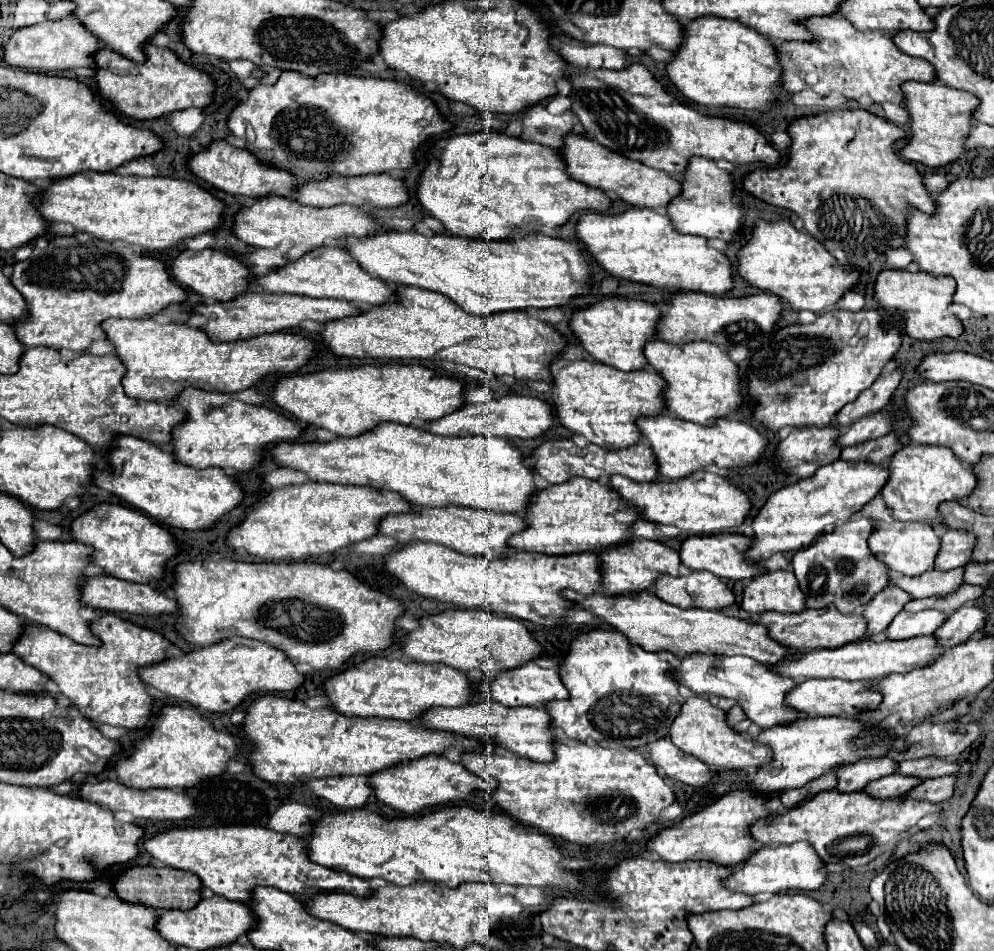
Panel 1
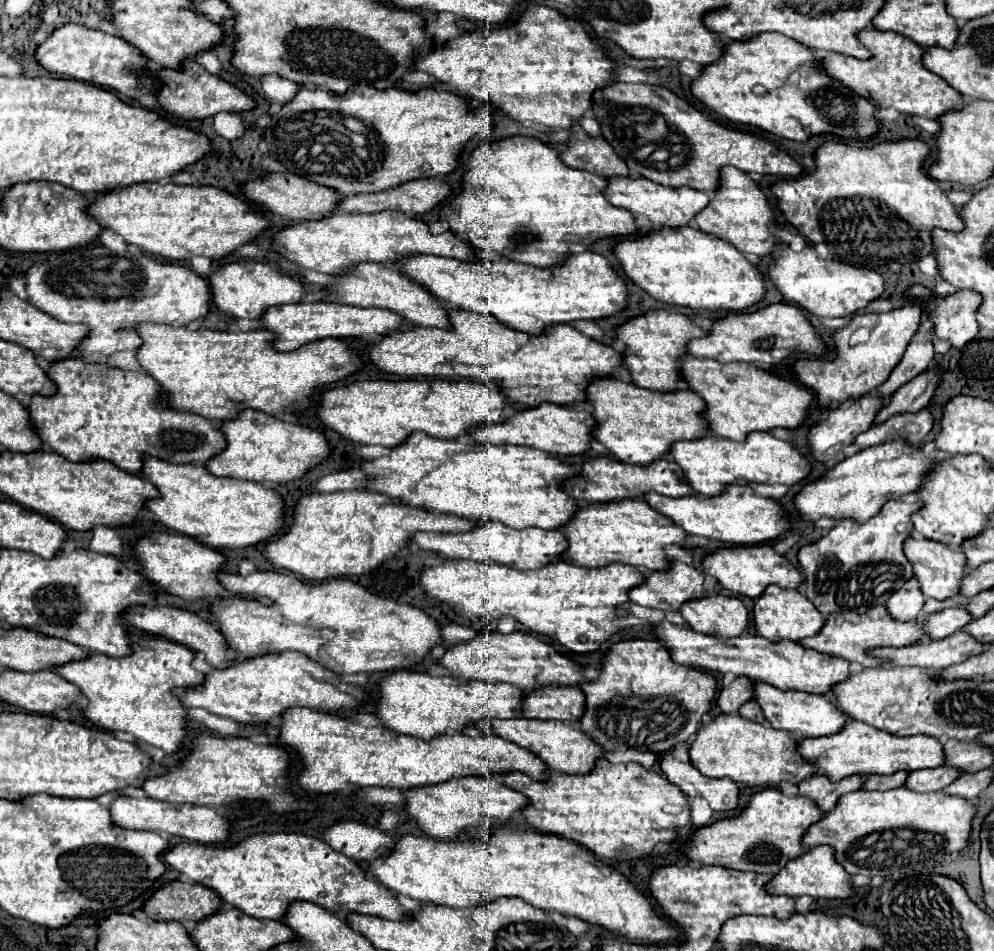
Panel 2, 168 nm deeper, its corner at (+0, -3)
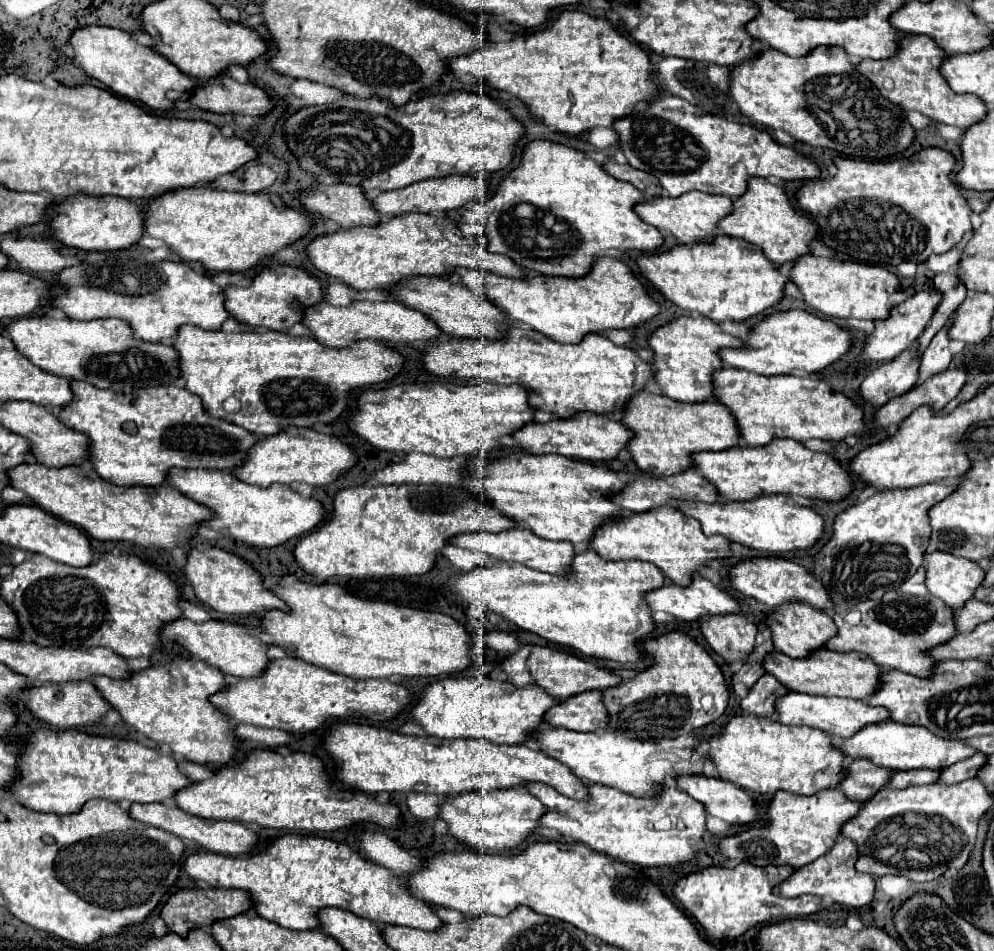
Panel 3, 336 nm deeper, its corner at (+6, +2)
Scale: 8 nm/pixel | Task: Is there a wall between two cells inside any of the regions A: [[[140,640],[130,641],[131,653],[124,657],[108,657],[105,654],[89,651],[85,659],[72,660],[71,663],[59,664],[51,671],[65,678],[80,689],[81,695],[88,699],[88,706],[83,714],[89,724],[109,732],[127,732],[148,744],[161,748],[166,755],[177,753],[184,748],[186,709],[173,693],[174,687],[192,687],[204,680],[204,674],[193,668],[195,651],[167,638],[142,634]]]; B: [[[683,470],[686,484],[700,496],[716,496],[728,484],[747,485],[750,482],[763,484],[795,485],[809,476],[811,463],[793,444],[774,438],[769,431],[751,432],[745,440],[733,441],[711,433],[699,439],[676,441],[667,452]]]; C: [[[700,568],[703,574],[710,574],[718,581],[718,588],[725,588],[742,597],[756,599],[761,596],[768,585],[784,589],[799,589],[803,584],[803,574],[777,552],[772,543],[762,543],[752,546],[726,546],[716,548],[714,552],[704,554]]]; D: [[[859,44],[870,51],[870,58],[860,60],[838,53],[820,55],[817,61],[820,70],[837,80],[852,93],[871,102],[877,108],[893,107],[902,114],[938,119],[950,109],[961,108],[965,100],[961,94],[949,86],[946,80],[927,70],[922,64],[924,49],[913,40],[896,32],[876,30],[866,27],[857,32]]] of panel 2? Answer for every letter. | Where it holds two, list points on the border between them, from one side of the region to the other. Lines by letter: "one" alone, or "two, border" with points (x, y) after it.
A: one
B: one
C: one
D: one

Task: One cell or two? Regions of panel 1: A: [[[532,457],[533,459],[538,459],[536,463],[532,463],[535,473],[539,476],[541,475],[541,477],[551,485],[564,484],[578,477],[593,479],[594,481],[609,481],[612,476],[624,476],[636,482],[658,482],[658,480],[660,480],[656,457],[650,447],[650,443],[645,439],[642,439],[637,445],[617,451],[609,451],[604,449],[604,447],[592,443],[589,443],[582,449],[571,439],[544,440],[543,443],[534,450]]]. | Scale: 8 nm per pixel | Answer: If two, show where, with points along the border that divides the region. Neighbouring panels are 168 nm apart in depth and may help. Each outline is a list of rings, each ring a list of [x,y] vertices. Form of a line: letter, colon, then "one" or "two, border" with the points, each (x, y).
A: one

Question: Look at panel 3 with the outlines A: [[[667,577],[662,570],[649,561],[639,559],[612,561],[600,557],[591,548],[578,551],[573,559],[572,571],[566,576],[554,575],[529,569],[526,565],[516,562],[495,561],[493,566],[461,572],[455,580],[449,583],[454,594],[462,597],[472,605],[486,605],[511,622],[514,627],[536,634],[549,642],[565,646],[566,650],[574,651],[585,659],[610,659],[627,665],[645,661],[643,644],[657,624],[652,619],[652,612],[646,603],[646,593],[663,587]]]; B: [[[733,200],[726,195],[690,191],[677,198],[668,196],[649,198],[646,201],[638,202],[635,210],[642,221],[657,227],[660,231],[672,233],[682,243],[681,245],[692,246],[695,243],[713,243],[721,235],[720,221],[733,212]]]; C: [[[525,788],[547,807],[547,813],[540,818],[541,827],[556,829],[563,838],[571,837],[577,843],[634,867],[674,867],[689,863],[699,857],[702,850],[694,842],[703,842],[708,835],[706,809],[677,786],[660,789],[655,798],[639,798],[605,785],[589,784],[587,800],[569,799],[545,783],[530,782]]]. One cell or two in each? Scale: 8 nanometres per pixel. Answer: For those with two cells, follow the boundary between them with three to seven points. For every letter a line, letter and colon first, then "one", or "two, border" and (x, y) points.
A: one
B: one
C: one

